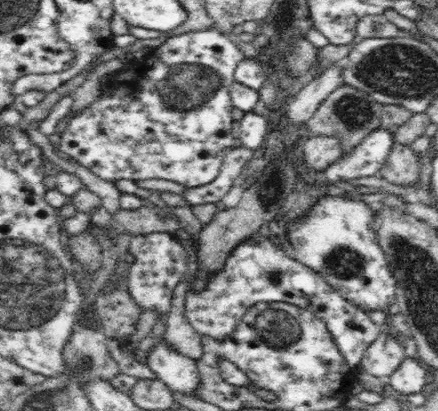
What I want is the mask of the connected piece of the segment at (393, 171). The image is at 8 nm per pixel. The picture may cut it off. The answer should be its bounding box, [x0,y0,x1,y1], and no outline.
[379,142,420,185]

